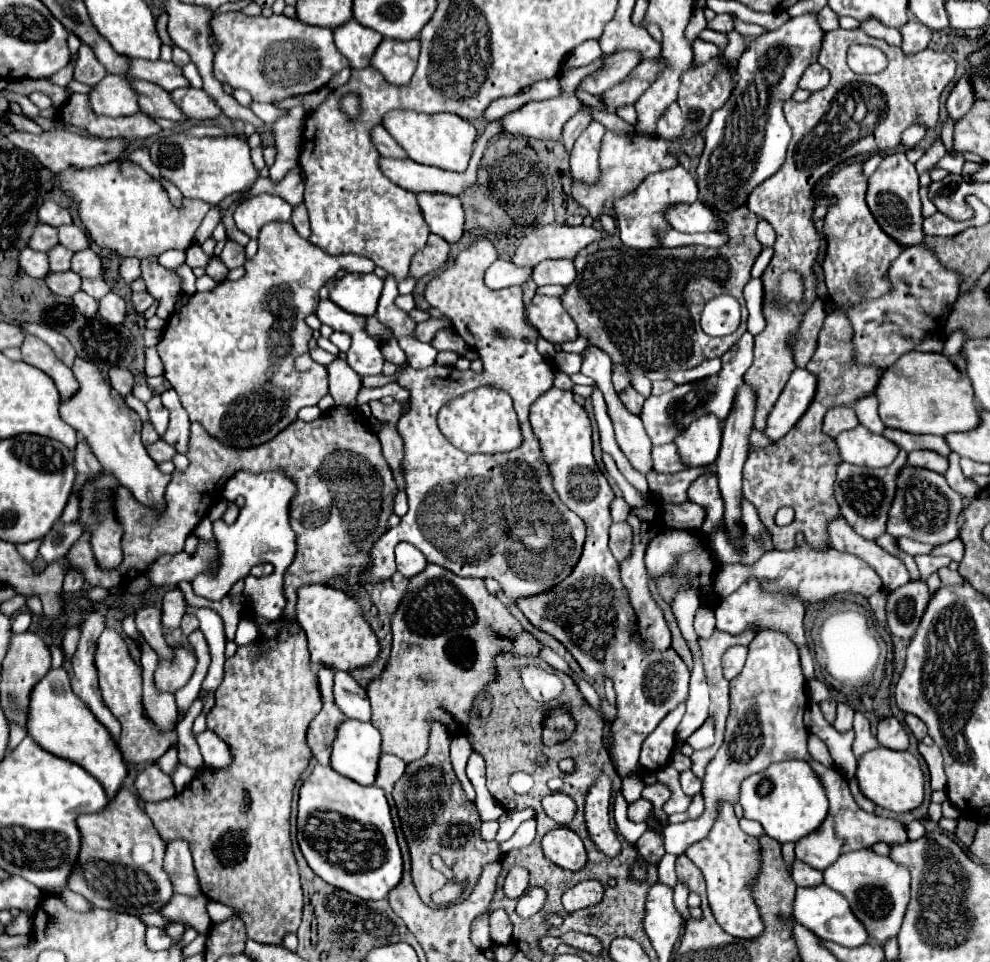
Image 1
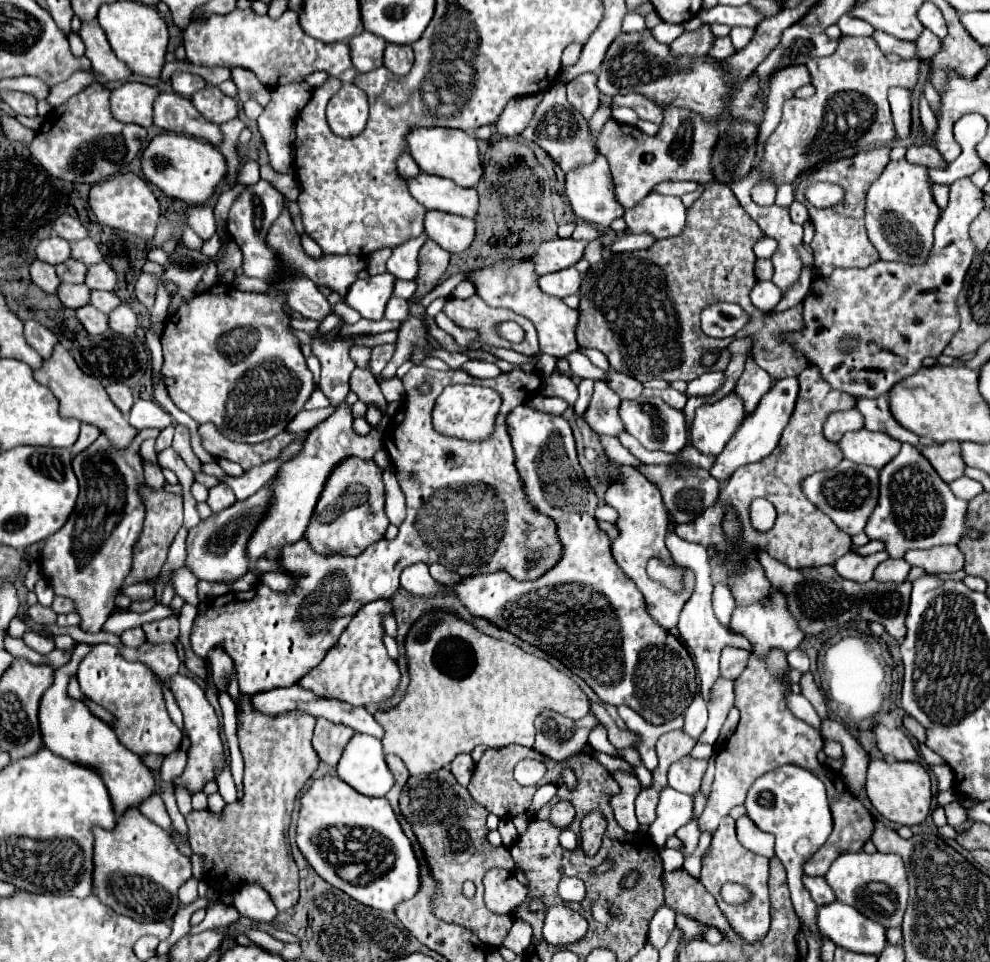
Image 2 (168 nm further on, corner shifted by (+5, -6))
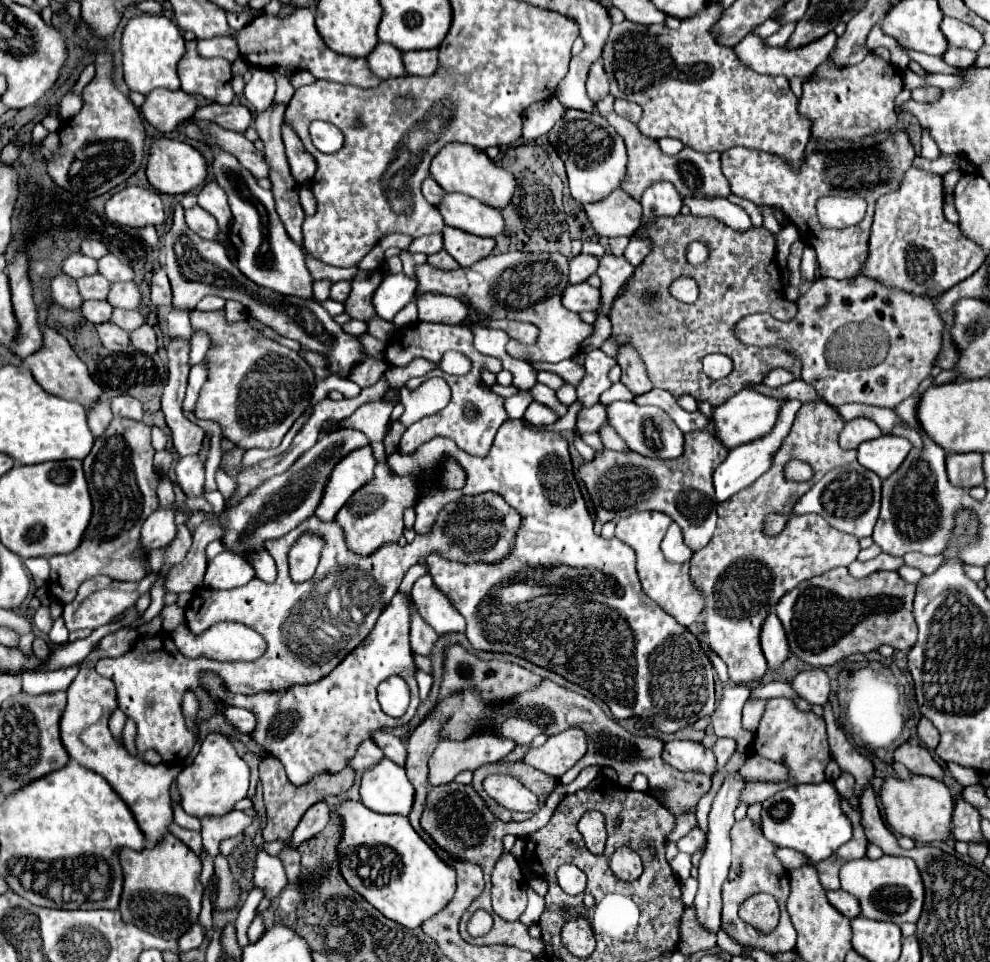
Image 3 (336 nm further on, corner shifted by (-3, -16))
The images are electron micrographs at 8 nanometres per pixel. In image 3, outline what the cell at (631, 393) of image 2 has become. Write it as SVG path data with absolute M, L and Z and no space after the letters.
M624 342L618 350L616 362L622 366L622 382L638 396L652 388L650 378L646 374L646 366L642 364L642 358L638 356L636 348L630 342Z

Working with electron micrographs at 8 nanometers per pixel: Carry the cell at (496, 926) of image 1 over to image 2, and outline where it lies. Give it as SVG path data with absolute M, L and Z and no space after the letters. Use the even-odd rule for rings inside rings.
M448 768L434 774L410 776L406 786L402 788L398 802L402 816L412 826L412 832L416 834L418 844L424 850L430 874L436 882L432 908L434 916L472 930L486 946L500 946L514 920L508 914L496 914L484 906L482 876L494 866L512 870L514 862L508 848L494 848L486 842L488 810L476 804L468 790L460 784L456 790L456 780ZM466 880L472 880L476 886L476 893L472 898L462 896L462 884Z

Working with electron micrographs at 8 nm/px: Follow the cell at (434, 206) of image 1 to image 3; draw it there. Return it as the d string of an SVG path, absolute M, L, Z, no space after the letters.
M446 226L442 230L444 234L444 248L446 252L460 264L460 266L472 266L478 260L486 258L494 246L494 238L480 238L480 236L470 236L468 232L462 232L458 228Z

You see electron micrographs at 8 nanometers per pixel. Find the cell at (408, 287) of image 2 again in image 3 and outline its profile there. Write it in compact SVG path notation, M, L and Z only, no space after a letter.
M424 294L416 298L418 314L422 320L432 322L448 322L448 324L460 324L468 316L468 308L464 302L452 298L452 296L436 296L436 294Z

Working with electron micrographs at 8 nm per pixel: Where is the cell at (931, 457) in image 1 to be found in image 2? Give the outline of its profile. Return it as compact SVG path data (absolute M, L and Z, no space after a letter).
M946 442L946 444L934 444L924 446L920 454L934 466L938 476L944 482L952 482L962 476L964 462L960 458L960 444L958 442Z

